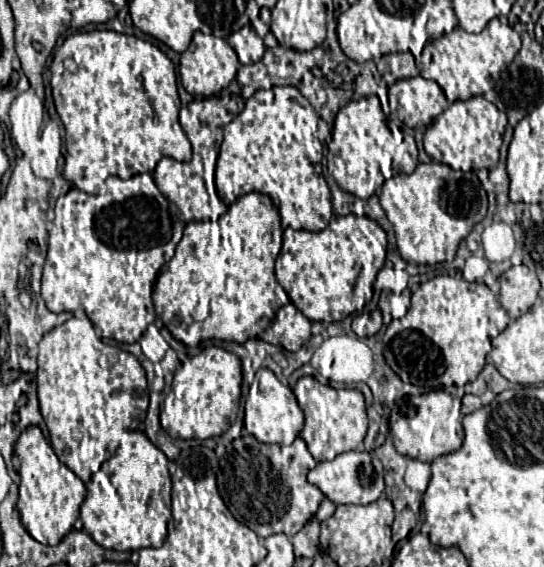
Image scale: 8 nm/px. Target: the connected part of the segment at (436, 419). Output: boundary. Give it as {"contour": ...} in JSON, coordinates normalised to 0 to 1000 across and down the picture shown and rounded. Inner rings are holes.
{"contour":[[[814,688],[737,702],[719,720],[715,765],[733,801],[774,815],[792,815],[803,804],[836,797],[851,783],[847,702],[836,702]]]}

